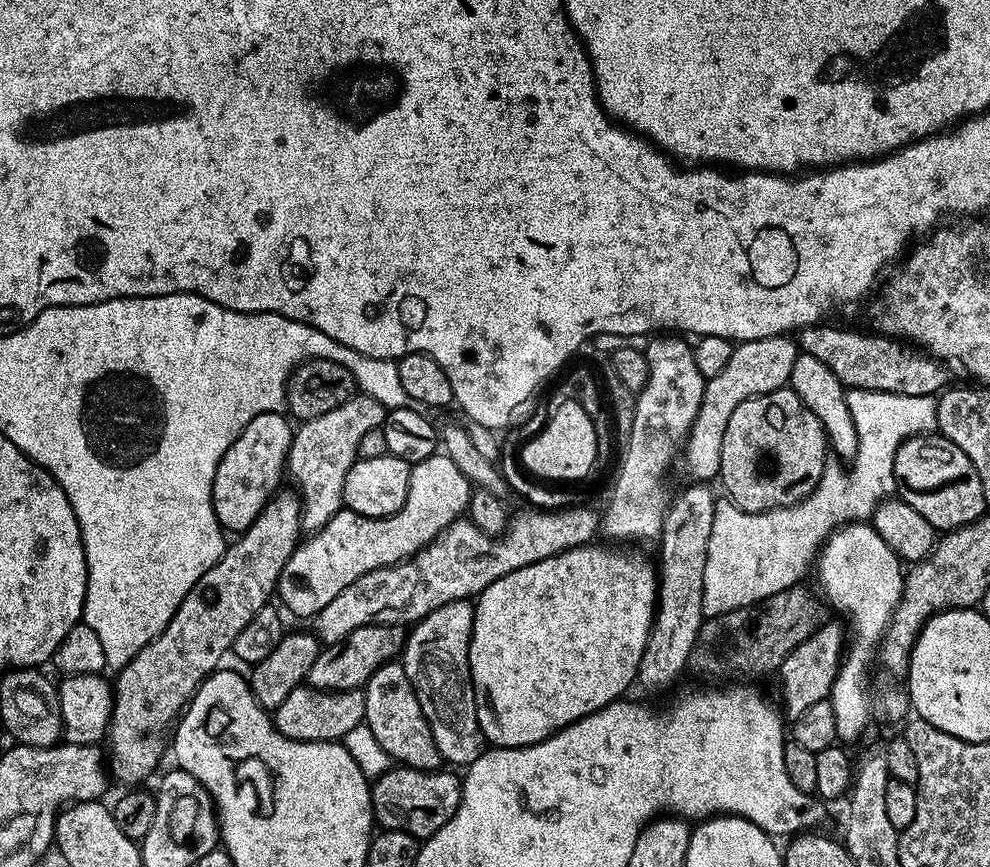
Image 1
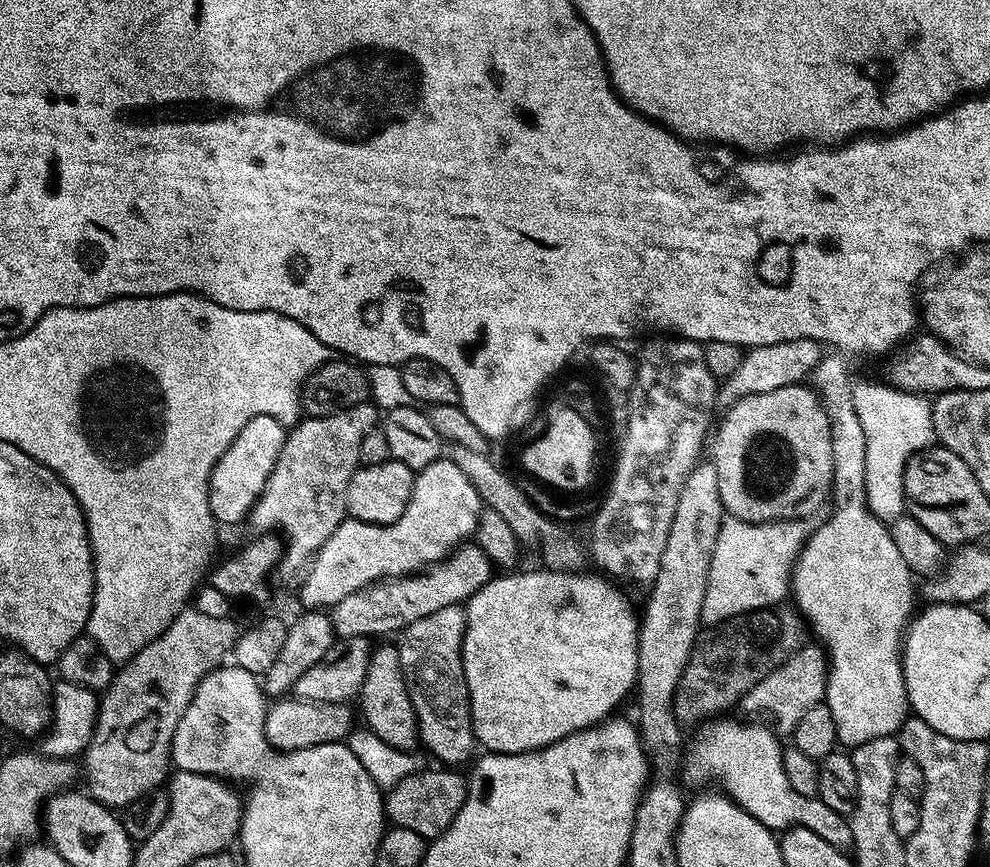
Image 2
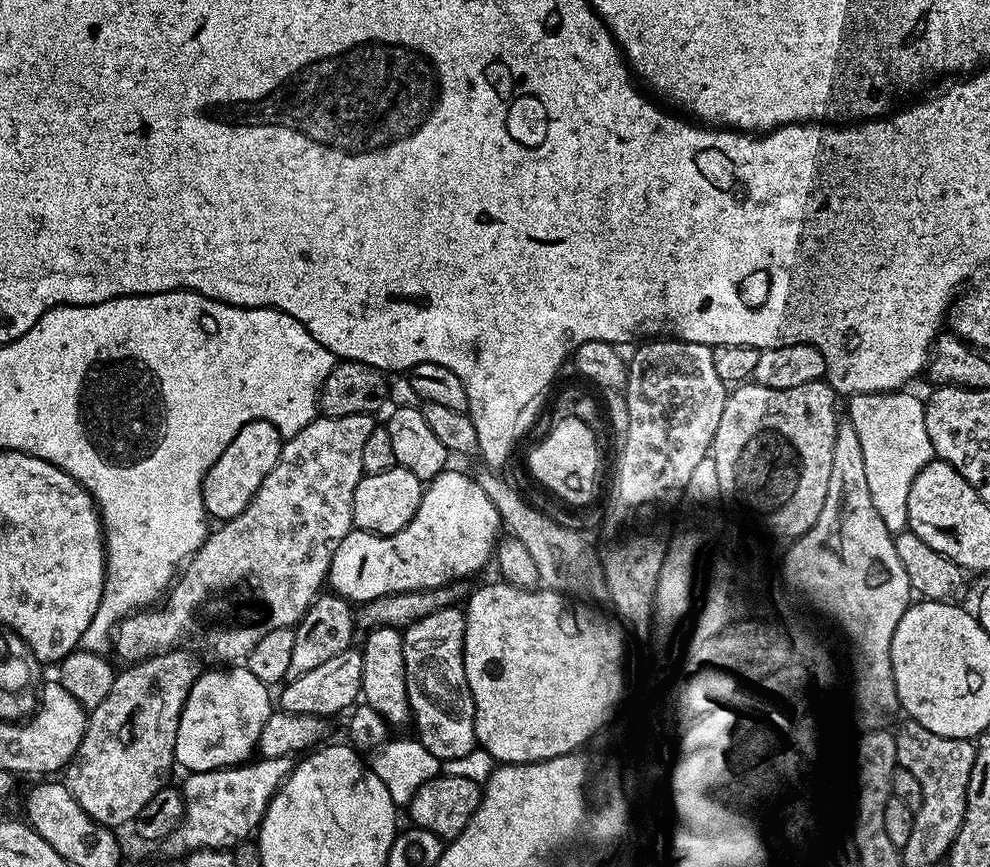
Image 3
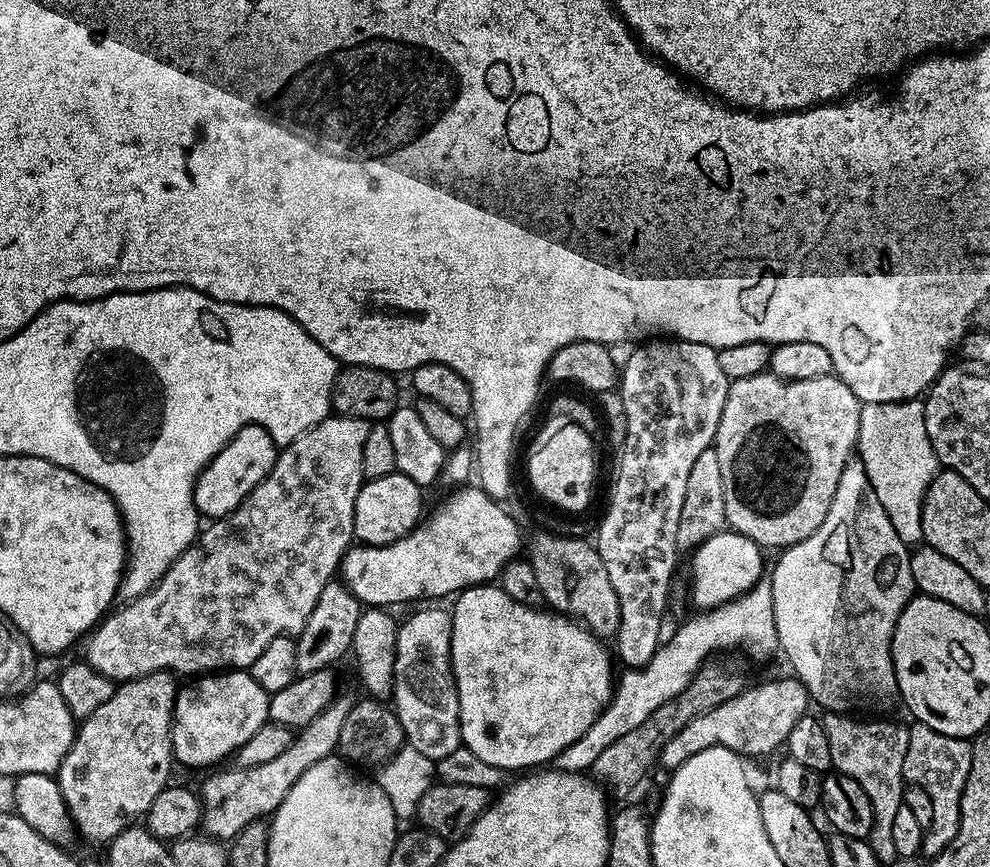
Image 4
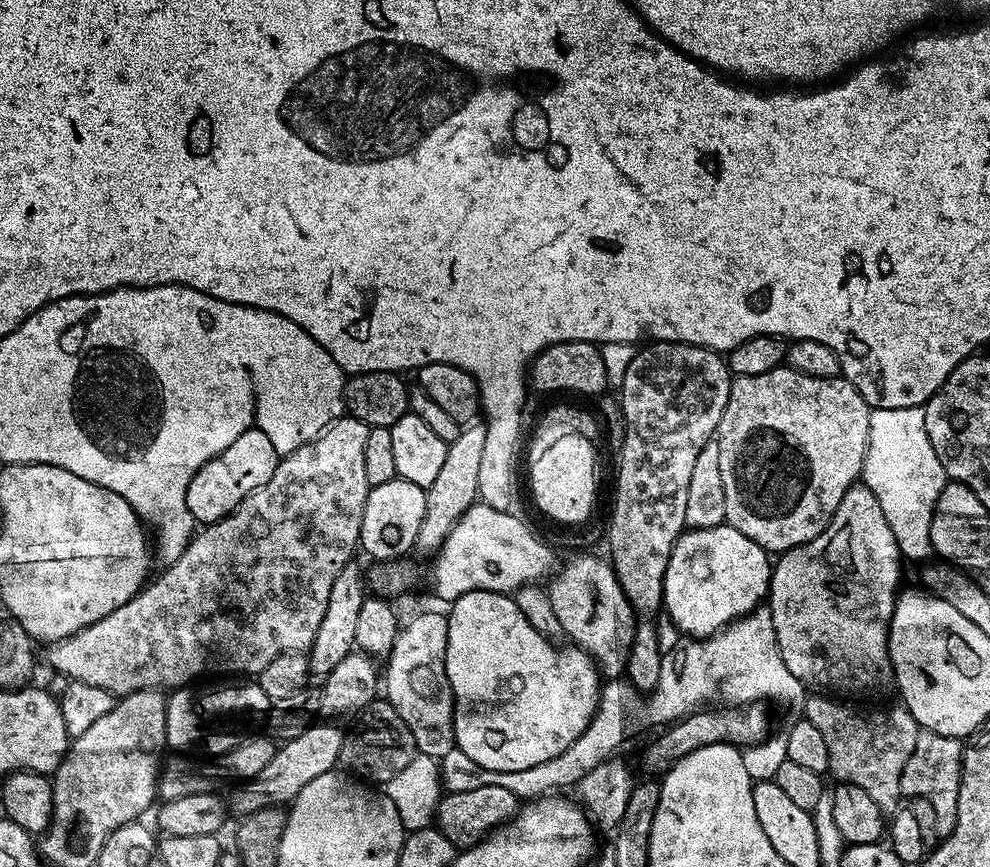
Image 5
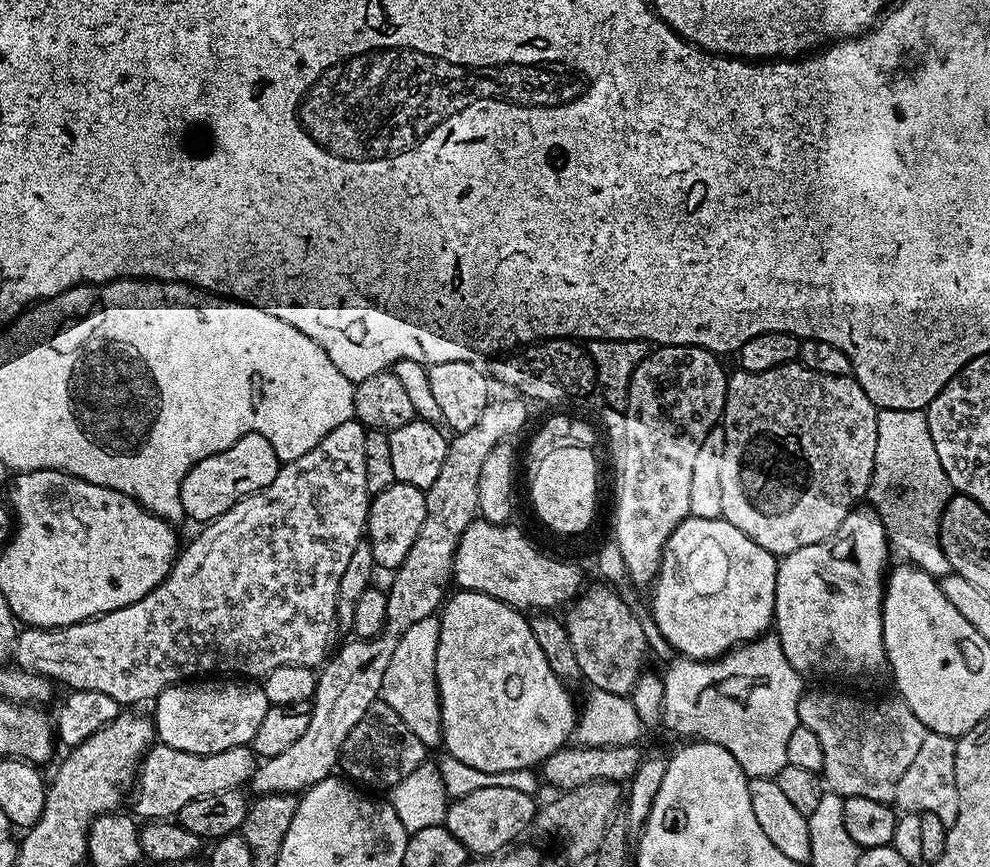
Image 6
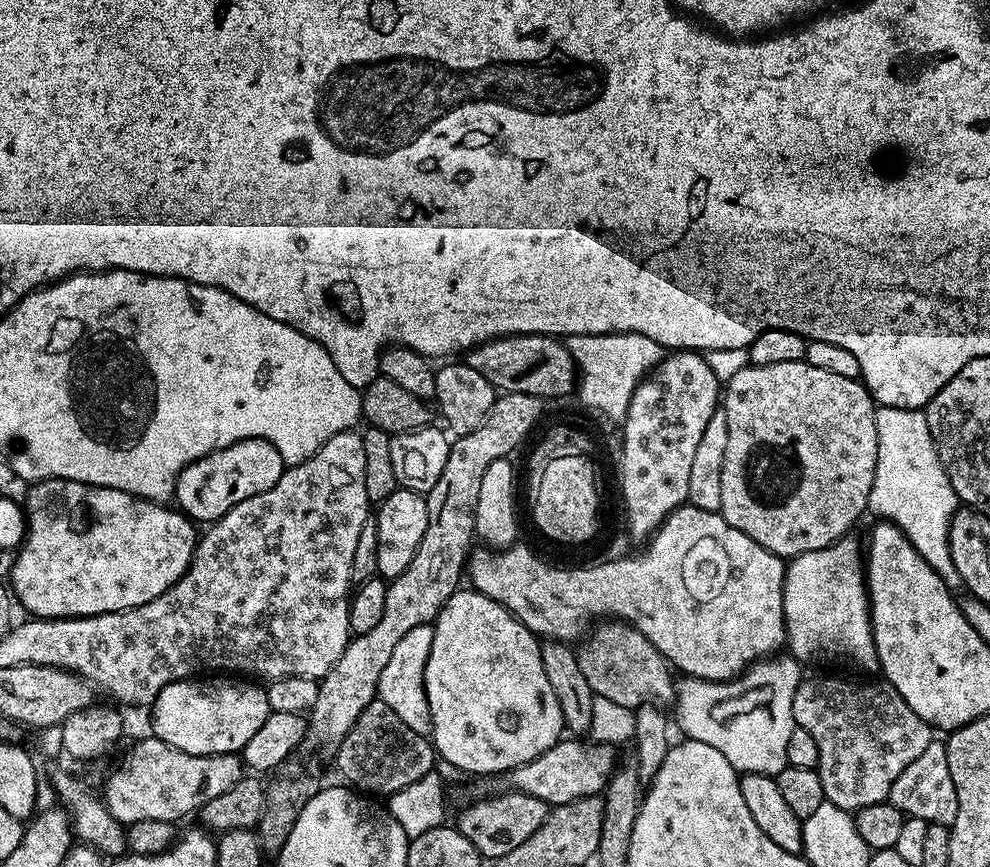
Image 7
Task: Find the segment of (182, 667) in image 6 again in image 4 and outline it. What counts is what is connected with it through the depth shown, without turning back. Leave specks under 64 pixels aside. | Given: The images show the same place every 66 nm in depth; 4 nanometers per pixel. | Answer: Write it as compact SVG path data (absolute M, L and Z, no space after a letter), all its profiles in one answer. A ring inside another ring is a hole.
M332 414L327 420L306 430L298 438L294 438L294 442L283 445L268 477L232 511L231 516L213 519L209 523L212 525L205 532L203 529L197 535L192 545L172 563L164 577L147 594L127 601L123 605L125 608L117 607L115 611L101 619L91 635L87 637L88 645L84 648L83 656L86 663L94 670L98 670L98 674L114 682L137 680L155 672L171 672L181 677L184 675L188 676L187 678L196 678L201 674L219 674L225 670L251 669L252 664L258 662L258 654L262 654L262 650L266 650L270 642L274 642L279 636L295 637L302 630L302 626L306 626L306 618L310 618L310 610L314 610L314 606L318 604L318 597L322 594L322 590L326 590L328 583L337 575L344 553L353 547L354 502L358 498L358 490L365 482L362 470L362 445L366 443L369 427L367 420Z

